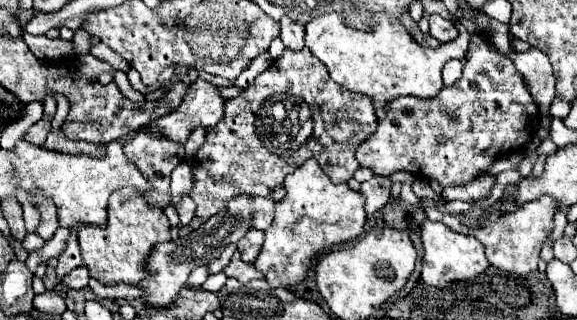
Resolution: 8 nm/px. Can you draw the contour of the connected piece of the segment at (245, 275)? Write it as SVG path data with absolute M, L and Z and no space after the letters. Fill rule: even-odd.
M240 251L234 253L234 257L230 259L230 263L224 267L224 273L226 273L228 277L238 279L240 283L248 283L248 281L252 281L252 279L264 277L254 265L248 265L248 263L244 263L244 261L240 259Z

